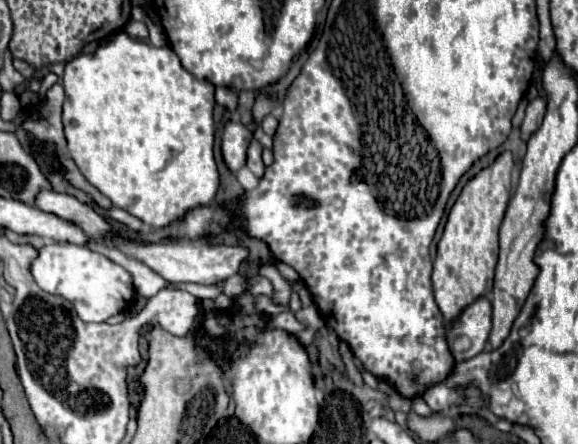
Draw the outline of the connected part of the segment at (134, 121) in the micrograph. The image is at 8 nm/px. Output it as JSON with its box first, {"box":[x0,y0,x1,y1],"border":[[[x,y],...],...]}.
{"box":[63,31,219,228],"border":[[[125,31],[115,34],[105,44],[100,44],[93,54],[79,54],[71,62],[65,64],[63,72],[63,88],[67,100],[63,102],[63,126],[65,126],[65,138],[69,146],[69,154],[75,160],[77,168],[85,176],[85,180],[95,186],[101,194],[105,194],[117,208],[127,210],[129,214],[137,216],[141,222],[145,222],[151,228],[163,228],[179,218],[191,208],[207,206],[215,200],[215,192],[219,186],[219,174],[213,160],[213,106],[215,106],[215,86],[207,80],[197,80],[187,70],[183,70],[177,54],[169,48],[155,48],[151,43],[138,40],[129,36]]]}

